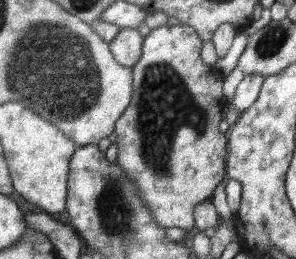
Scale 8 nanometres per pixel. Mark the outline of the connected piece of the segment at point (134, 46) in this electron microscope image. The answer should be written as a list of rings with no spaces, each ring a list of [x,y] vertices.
[[[120,28],[119,33],[108,43],[115,61],[121,66],[133,68],[142,54],[142,39],[138,28]]]

